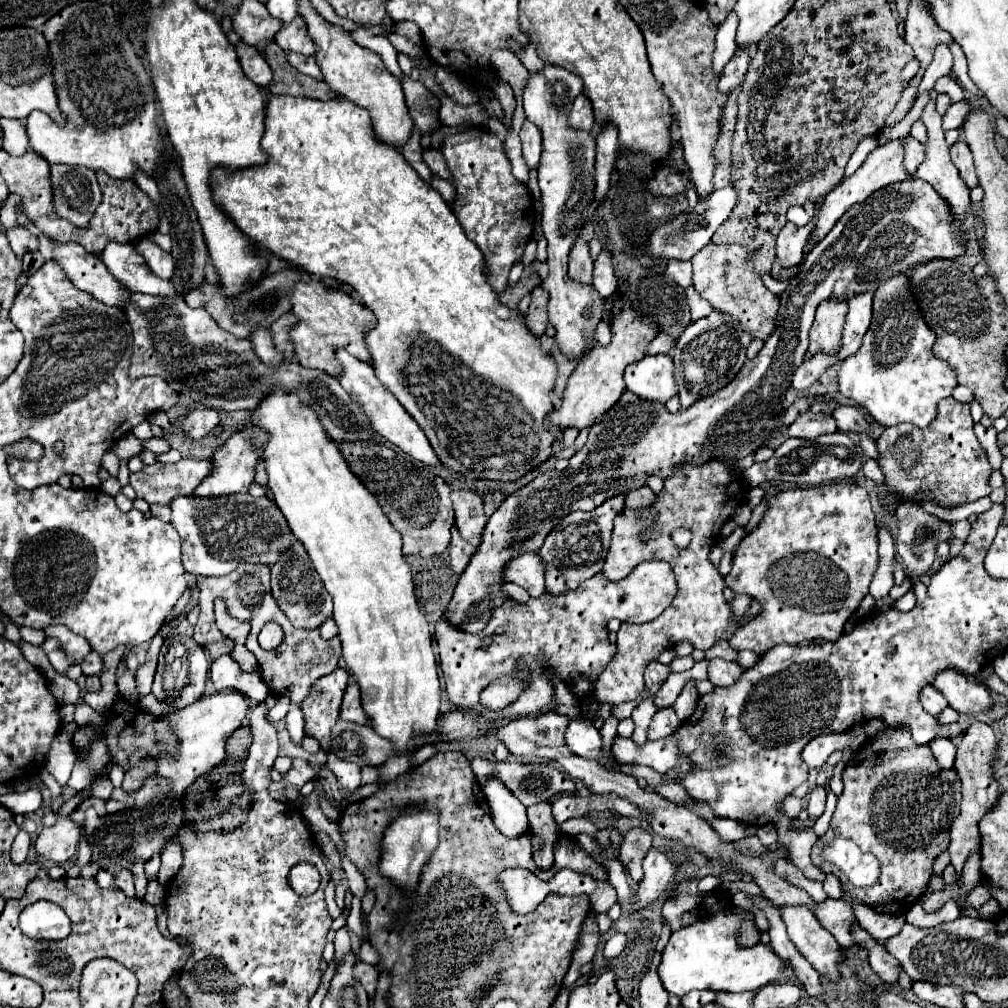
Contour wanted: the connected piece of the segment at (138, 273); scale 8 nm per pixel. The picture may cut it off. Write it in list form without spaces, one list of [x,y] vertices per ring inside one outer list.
[[[109,242],[99,254],[101,262],[109,274],[131,292],[145,292],[153,296],[175,296],[169,280],[157,278],[145,264],[145,260],[135,252],[131,244]]]

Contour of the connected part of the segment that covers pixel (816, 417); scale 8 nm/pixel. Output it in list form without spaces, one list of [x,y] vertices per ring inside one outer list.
[[[801,412],[797,416],[797,420],[787,428],[789,436],[797,436],[797,438],[805,438],[805,440],[815,440],[817,436],[825,434],[825,432],[835,432],[835,420],[831,414],[825,412]]]

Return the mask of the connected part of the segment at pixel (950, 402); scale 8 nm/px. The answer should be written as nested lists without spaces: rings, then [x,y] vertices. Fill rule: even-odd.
[[[943,398],[939,404],[937,418],[923,430],[917,430],[913,424],[899,424],[887,428],[877,438],[877,452],[879,452],[879,468],[885,476],[885,504],[897,508],[899,502],[913,500],[913,502],[931,502],[937,506],[959,506],[965,502],[973,502],[977,498],[989,496],[991,488],[987,480],[993,472],[983,446],[979,444],[977,436],[973,434],[973,418],[969,414],[969,406],[957,402],[955,398]]]

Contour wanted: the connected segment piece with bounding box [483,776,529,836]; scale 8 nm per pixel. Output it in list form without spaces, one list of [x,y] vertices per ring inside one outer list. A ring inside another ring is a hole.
[[[491,776],[483,784],[483,794],[489,802],[489,810],[499,832],[505,836],[521,836],[529,828],[525,806],[513,796],[511,790],[507,790],[501,780]]]

